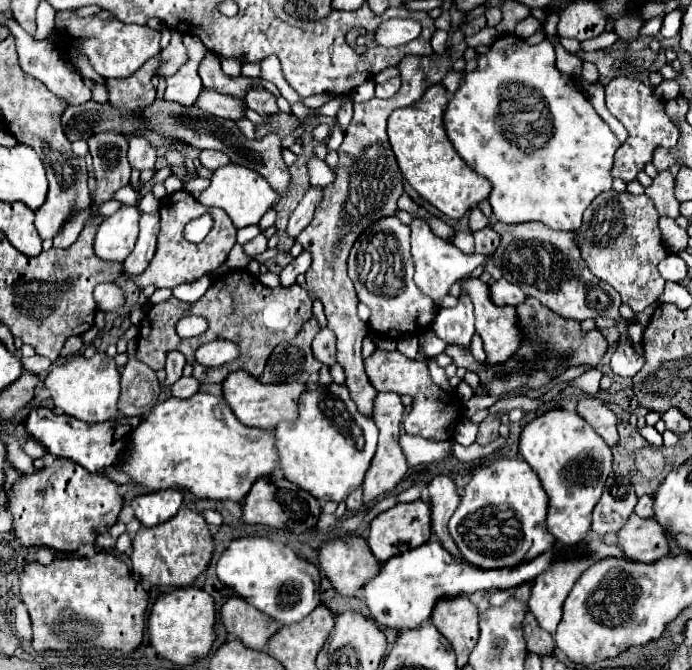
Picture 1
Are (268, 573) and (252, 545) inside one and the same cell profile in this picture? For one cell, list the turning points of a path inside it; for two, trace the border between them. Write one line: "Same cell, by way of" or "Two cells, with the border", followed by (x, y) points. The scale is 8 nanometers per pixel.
Same cell, by way of (256, 561)

